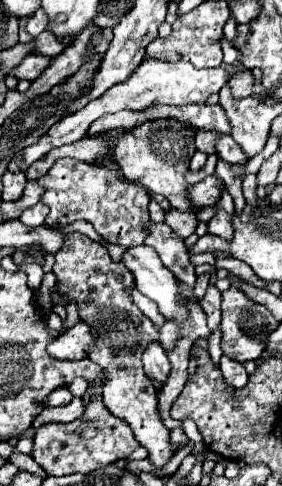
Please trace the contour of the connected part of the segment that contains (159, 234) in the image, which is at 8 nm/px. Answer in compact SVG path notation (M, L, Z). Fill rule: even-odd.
M152 223L144 245L150 245L158 253L162 263L178 277L180 283L184 283L188 289L194 289L198 277L194 273L194 265L190 263L188 249L166 223Z

